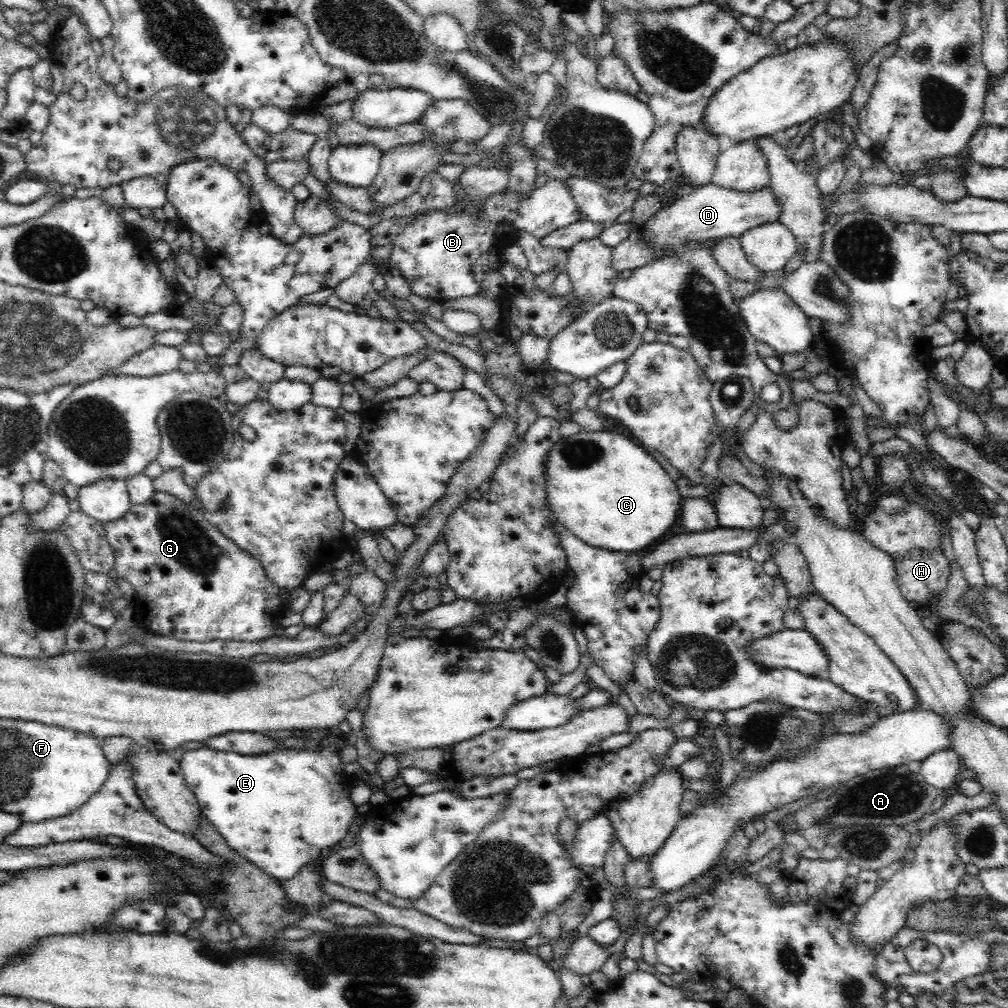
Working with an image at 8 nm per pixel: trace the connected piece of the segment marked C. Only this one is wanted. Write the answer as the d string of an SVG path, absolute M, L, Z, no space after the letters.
M611 430L560 436L546 458L547 504L561 526L605 551L636 553L661 542L680 514L682 496L643 446Z

